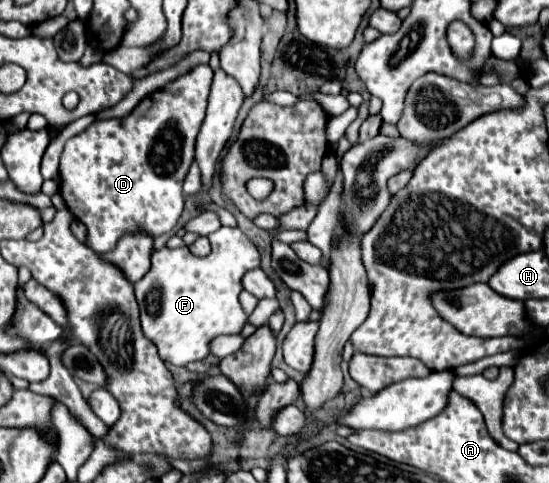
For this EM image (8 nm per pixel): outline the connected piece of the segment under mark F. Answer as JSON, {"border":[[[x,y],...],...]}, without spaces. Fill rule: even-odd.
{"border":[[[221,227],[209,235],[211,253],[207,257],[192,257],[187,246],[169,249],[163,247],[153,253],[149,273],[135,283],[135,297],[141,307],[141,327],[163,361],[185,367],[191,361],[201,361],[209,355],[209,343],[219,335],[239,335],[247,323],[247,315],[239,303],[239,293],[243,291],[241,279],[245,271],[259,267],[259,251],[237,227]]]}

